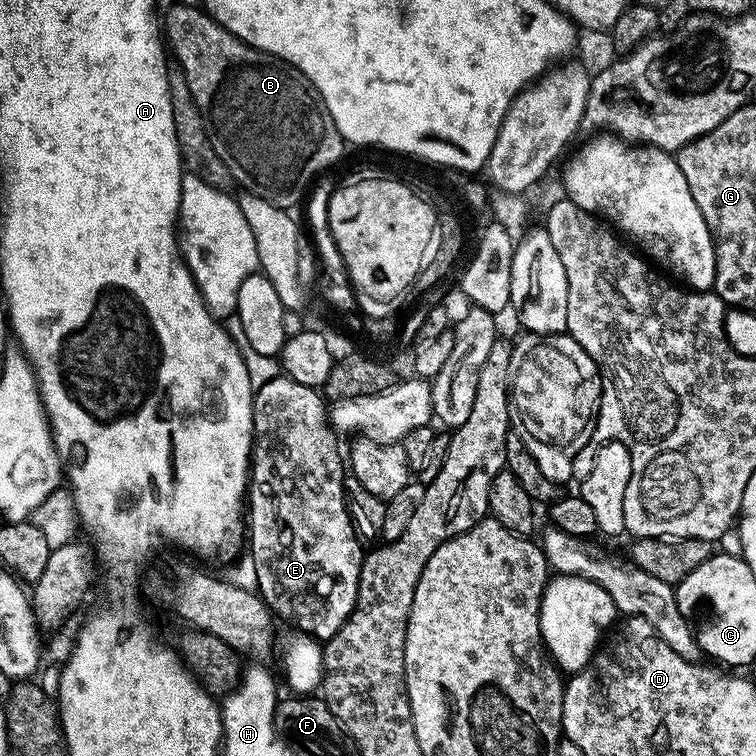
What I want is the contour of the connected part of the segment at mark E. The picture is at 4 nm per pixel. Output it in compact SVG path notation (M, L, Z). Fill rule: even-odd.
M279 374L272 381L266 382L261 388L255 389L252 397L252 467L250 469L250 483L246 493L246 536L250 541L250 555L254 560L257 570L257 589L269 608L281 621L292 624L295 631L305 632L308 636L321 642L327 642L342 630L342 626L350 618L350 614L356 605L358 598L358 586L360 585L360 571L366 555L362 547L362 541L356 535L356 527L352 519L348 517L348 501L344 499L344 478L346 464L340 461L340 448L336 445L337 433L330 427L330 412L326 407L326 400L317 389L310 386L302 386L302 382L294 382L288 376Z

